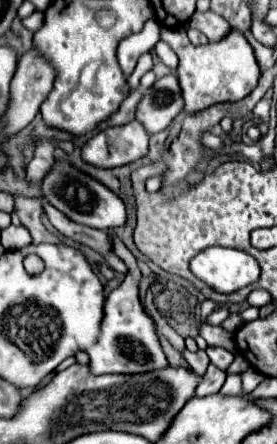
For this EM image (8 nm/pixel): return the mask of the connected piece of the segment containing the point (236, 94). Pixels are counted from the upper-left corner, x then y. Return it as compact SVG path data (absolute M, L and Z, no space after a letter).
M163 27L160 40L165 40L178 56L178 82L184 100L184 112L196 114L220 102L238 102L244 100L258 84L258 64L254 58L254 50L248 40L232 30L220 42L210 42L206 46L194 46L187 37L184 27Z

